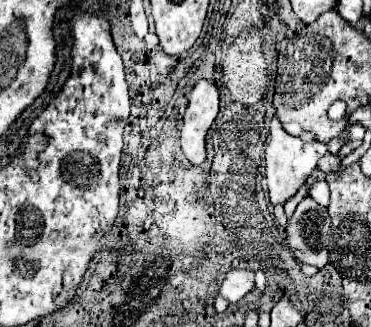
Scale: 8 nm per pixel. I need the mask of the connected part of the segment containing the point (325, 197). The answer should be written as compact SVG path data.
M316 180L316 182L312 184L312 188L310 188L310 196L312 196L318 204L328 206L330 192L328 192L328 184L326 184L326 180Z

